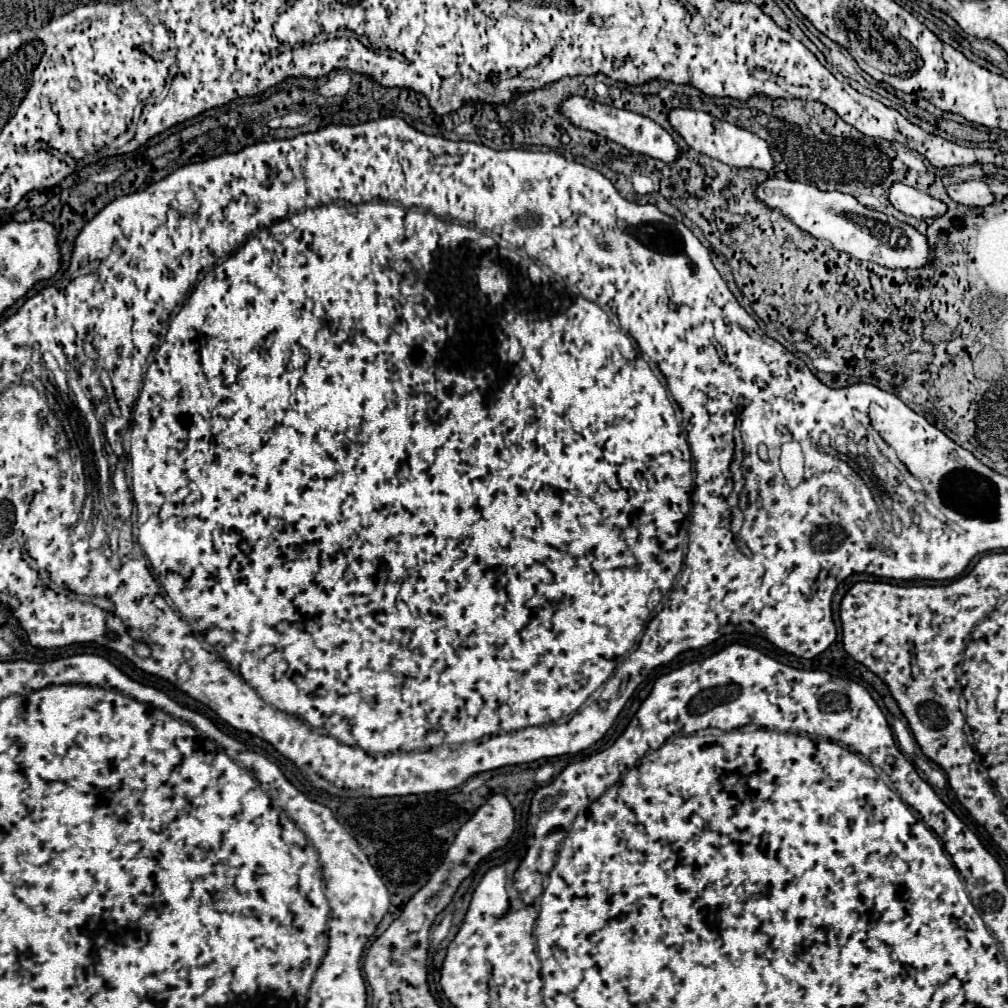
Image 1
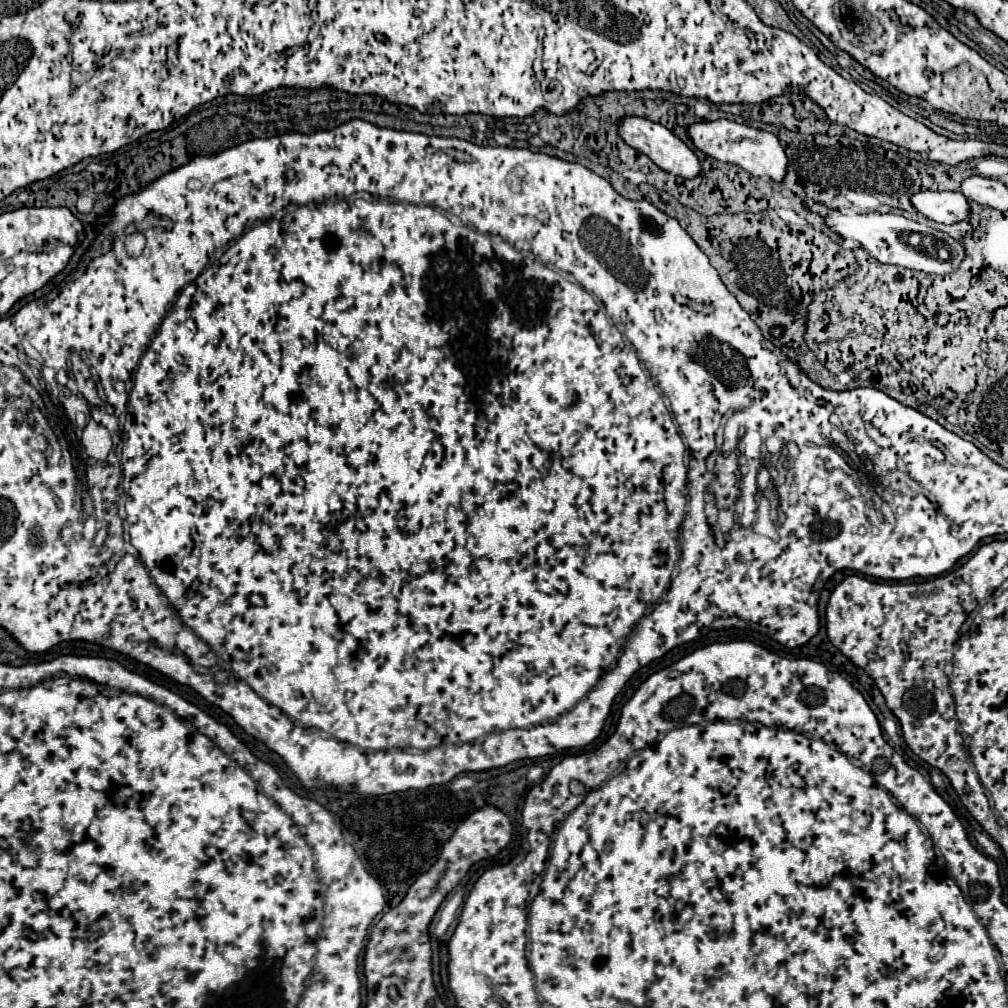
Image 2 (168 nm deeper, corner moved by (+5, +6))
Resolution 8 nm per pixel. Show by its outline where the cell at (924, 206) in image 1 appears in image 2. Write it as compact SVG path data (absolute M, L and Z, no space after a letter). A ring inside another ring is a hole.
M919 192L911 196L913 206L939 224L957 224L969 218L969 202L961 192Z

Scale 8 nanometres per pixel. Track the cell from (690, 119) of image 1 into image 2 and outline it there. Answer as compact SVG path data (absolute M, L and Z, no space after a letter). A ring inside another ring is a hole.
M719 118L715 122L693 124L689 128L689 136L691 136L695 148L705 152L707 156L711 156L715 160L721 160L721 162L741 166L743 170L747 170L753 176L769 178L773 182L781 182L783 176L787 174L789 160L785 156L783 146L777 140L777 136L771 134L771 132L757 130L757 128L747 126L747 124L737 124L737 122L731 122L727 118Z

